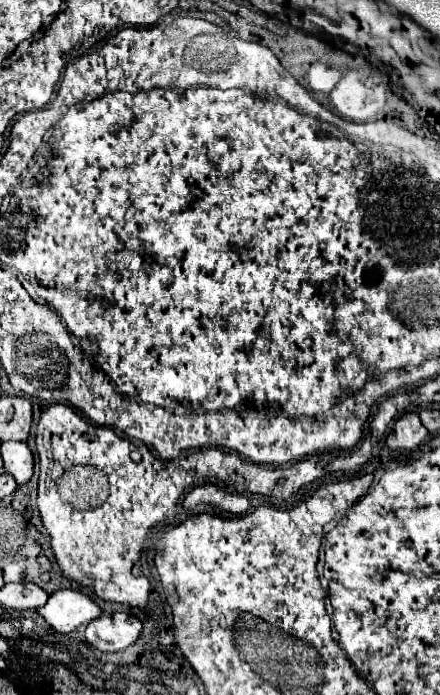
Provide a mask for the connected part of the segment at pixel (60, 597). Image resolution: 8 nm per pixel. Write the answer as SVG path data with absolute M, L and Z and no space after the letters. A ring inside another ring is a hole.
M66 588L50 594L48 602L38 608L38 612L56 632L74 632L82 624L98 618L102 608L82 590Z

